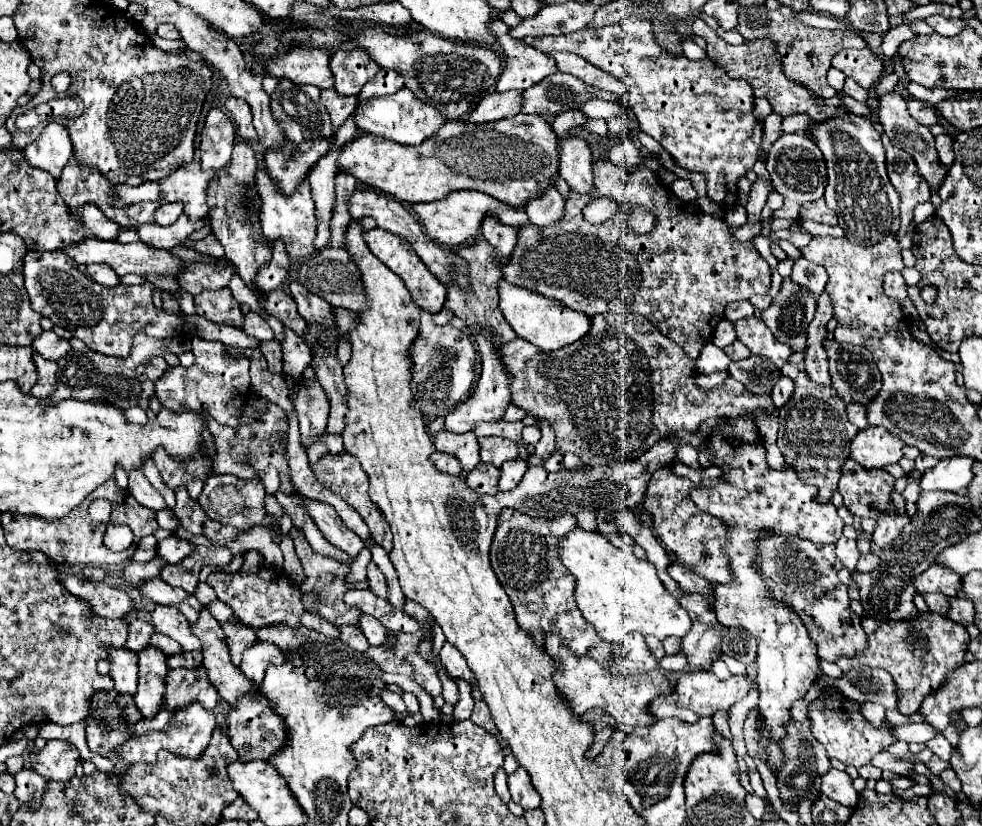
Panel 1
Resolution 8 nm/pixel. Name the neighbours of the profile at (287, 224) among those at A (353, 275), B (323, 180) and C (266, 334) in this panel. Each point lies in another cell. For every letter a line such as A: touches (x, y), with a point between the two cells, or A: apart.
A: touches (307, 258)
B: touches (315, 214)
C: apart

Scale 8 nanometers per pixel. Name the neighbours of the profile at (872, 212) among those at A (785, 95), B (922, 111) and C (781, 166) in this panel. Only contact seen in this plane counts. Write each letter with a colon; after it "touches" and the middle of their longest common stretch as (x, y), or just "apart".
A: touches (830, 118)
B: apart
C: touches (825, 167)

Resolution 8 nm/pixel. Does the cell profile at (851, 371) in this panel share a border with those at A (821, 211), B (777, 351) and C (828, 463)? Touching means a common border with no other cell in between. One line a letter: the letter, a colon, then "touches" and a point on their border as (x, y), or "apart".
A: apart
B: apart
C: touches (839, 394)

